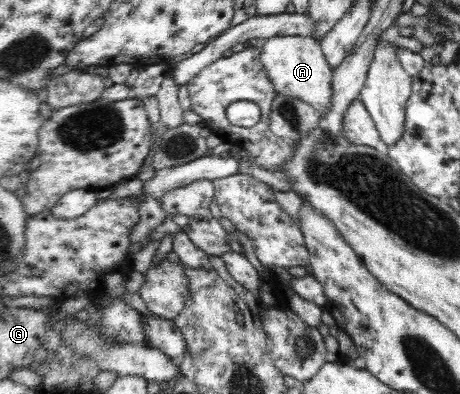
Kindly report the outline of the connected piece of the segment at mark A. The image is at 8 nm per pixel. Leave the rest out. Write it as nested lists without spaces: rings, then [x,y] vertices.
[[[281,35],[261,41],[261,59],[276,93],[288,94],[306,101],[322,115],[329,104],[332,70],[328,68],[320,44],[314,37]]]

